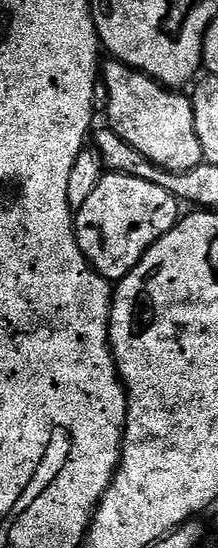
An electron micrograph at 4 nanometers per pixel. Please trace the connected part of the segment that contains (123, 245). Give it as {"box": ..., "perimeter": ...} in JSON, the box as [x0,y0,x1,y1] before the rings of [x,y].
{"box":[74,172,181,282],"perimeter":[[[108,172],[94,186],[90,198],[75,209],[74,227],[78,246],[100,276],[118,282],[138,266],[138,262],[181,219],[181,201],[175,200],[162,186],[130,178],[126,174]]]}

